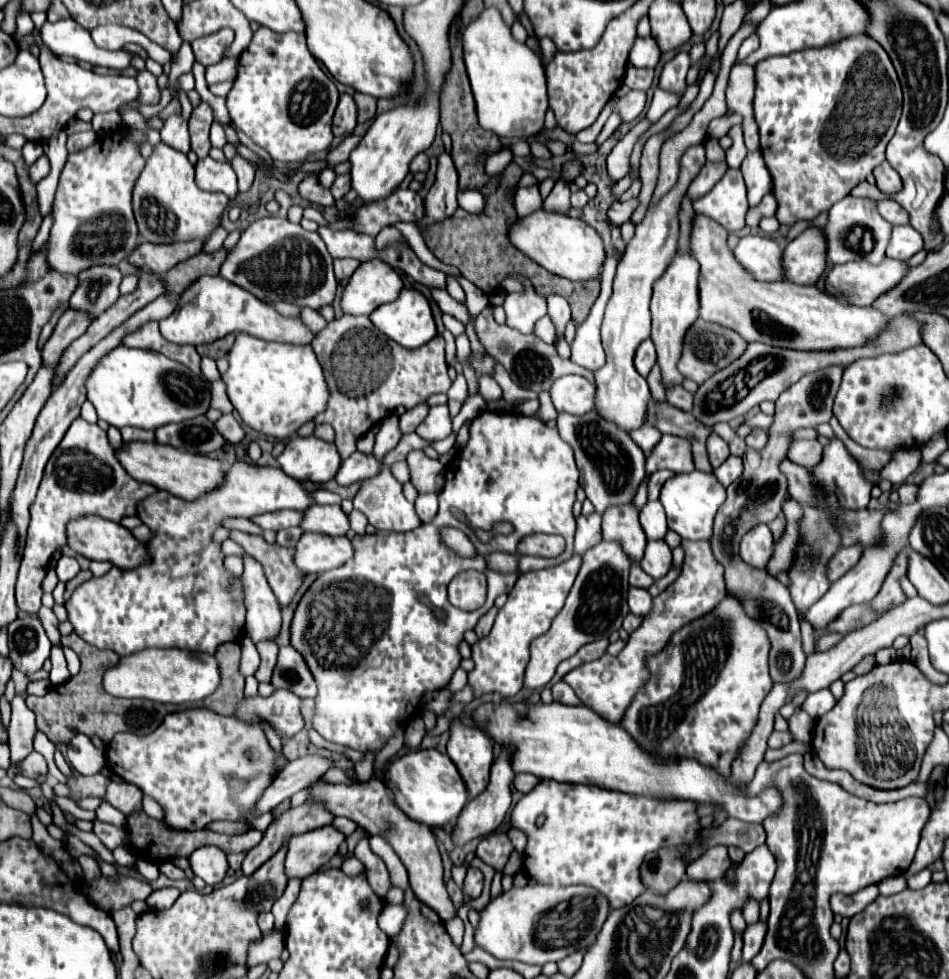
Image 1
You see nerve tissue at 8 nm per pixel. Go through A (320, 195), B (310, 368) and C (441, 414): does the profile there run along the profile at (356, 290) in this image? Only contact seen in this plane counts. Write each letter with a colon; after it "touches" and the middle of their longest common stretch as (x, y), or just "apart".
A: apart
B: apart
C: apart

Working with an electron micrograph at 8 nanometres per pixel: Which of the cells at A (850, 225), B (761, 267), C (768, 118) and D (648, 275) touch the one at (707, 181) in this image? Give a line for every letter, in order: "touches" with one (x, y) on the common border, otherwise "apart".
A: apart
B: apart
C: apart
D: touches (694, 177)

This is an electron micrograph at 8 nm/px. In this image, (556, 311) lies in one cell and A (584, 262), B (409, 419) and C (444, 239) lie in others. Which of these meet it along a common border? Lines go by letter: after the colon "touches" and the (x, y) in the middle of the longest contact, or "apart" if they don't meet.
A: apart
B: apart
C: touches (566, 300)

